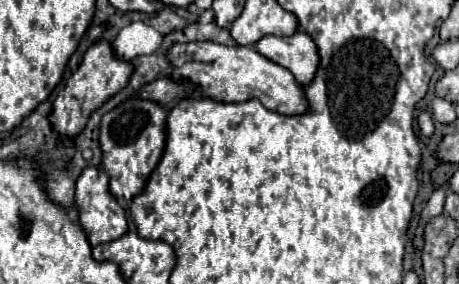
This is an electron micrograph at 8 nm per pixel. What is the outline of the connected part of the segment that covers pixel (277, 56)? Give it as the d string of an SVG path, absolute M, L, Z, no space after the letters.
M298 31L290 37L268 35L262 37L254 47L270 61L292 71L300 85L308 85L316 75L320 55L316 51L316 43L312 43L312 37L308 33Z

